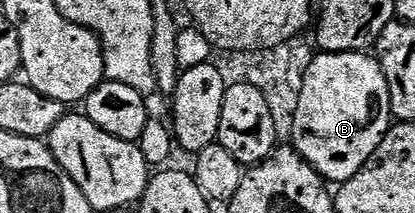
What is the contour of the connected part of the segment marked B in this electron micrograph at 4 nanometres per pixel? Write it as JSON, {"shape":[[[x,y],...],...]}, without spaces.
{"shape":[[[317,52],[298,97],[291,144],[320,172],[325,182],[348,181],[374,155],[393,124],[390,87],[379,61],[367,52]]]}

